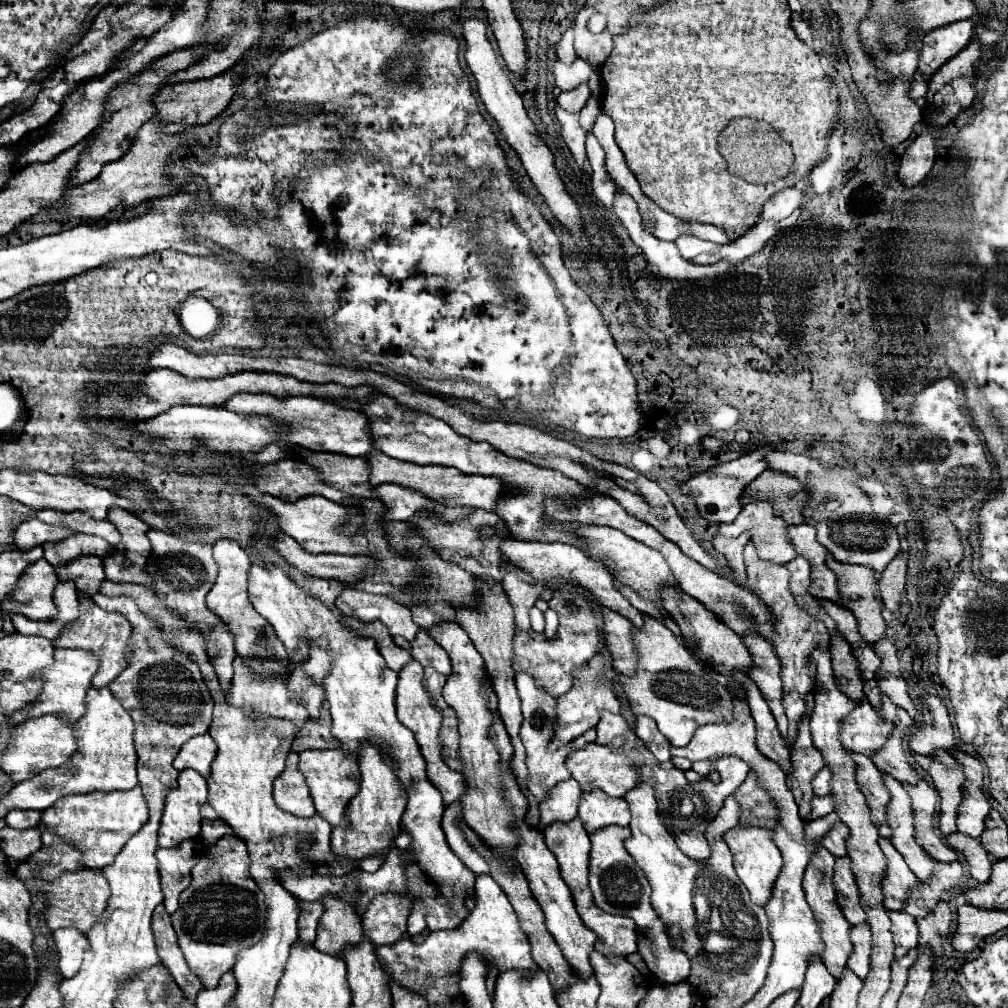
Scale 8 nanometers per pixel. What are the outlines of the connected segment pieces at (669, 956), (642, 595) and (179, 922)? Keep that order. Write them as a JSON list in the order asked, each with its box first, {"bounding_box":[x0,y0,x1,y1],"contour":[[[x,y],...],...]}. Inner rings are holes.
[{"bounding_box":[590,825,690,983],"contour":[[[608,825],[606,829],[598,829],[598,833],[590,835],[592,851],[590,851],[590,889],[594,893],[594,901],[600,909],[616,915],[624,915],[636,921],[638,925],[638,953],[646,961],[650,973],[662,983],[680,983],[686,981],[690,971],[690,961],[686,953],[672,949],[668,943],[668,935],[664,933],[664,923],[656,915],[650,903],[650,883],[642,869],[634,863],[630,853],[624,849],[624,841],[630,837],[628,827]]]},{"bounding_box":[562,523,674,621],"contour":[[[562,523],[564,531],[570,531],[574,535],[578,535],[584,541],[584,553],[586,557],[590,557],[592,561],[598,561],[604,569],[606,569],[606,561],[614,561],[614,569],[618,569],[618,573],[612,573],[614,577],[614,587],[642,613],[664,621],[664,615],[660,611],[662,607],[662,599],[658,595],[658,587],[664,583],[672,583],[674,575],[670,573],[670,567],[666,565],[664,557],[634,541],[632,537],[624,535],[618,529],[610,529],[610,527],[602,527],[602,525],[580,525],[580,523]],[[602,557],[606,557],[606,561],[602,561]]]},{"bounding_box":[172,835,266,989],"contour":[[[224,835],[200,857],[192,869],[192,883],[180,893],[180,907],[172,915],[178,945],[206,989],[214,989],[222,973],[236,963],[236,953],[262,937],[266,919],[264,893],[248,875],[246,845],[236,835]]]}]

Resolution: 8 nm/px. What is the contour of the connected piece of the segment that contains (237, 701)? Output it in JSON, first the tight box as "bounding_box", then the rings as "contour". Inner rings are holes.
{"bounding_box":[228,657,308,733],"contour":[[[236,657],[234,661],[234,679],[232,679],[232,695],[228,697],[228,703],[234,705],[234,707],[240,707],[240,709],[250,709],[252,711],[258,711],[258,713],[264,713],[264,715],[272,715],[272,717],[278,717],[278,719],[288,719],[294,723],[294,731],[298,733],[300,727],[308,721],[308,713],[306,709],[294,701],[294,697],[288,701],[288,695],[292,695],[284,681],[276,675],[266,675],[264,679],[256,679],[256,675],[242,663],[240,657]]]}

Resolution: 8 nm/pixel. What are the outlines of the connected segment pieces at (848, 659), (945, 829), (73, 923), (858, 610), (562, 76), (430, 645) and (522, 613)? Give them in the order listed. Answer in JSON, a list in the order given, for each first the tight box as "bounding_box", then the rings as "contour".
[{"bounding_box":[830,635,864,701],"contour":[[[834,635],[830,639],[830,655],[832,655],[834,679],[838,681],[838,689],[842,689],[846,697],[852,697],[852,701],[860,701],[864,697],[864,691],[862,691],[864,683],[848,641],[840,635]]]},{"bounding_box":[914,751,964,835],"contour":[[[938,751],[934,753],[934,757],[922,757],[914,753],[914,759],[932,777],[932,783],[940,793],[938,829],[942,831],[942,835],[954,833],[956,809],[962,801],[962,783],[964,783],[962,767],[954,761],[954,757],[948,751]]]},{"bounding_box":[42,869,110,935],"contour":[[[80,869],[78,873],[64,873],[54,881],[54,885],[42,885],[46,889],[46,897],[50,897],[50,905],[46,905],[46,925],[48,929],[62,929],[62,927],[76,927],[86,935],[90,927],[98,921],[108,903],[110,889],[108,881],[102,873],[94,869]]]},{"bounding_box":[826,557,886,643],"contour":[[[826,557],[826,565],[838,573],[838,581],[842,581],[842,601],[846,601],[846,609],[858,619],[858,631],[868,643],[876,643],[886,635],[886,621],[882,617],[882,603],[878,597],[876,575],[862,565],[850,565],[836,561],[834,557]]]},{"bounding_box":[554,57,594,89],"contour":[[[580,57],[572,65],[564,65],[560,59],[556,59],[554,63],[554,77],[560,89],[576,89],[582,83],[588,83],[592,71],[594,69],[590,67],[590,63],[586,63]]]},{"bounding_box":[394,631,452,677],"contour":[[[420,631],[420,633],[416,635],[416,639],[410,641],[410,643],[404,641],[404,639],[400,639],[400,637],[396,637],[394,641],[396,641],[398,647],[408,649],[410,655],[412,655],[422,667],[430,665],[430,667],[438,669],[440,673],[444,673],[446,677],[450,675],[450,669],[452,669],[450,657],[444,653],[442,647],[438,647],[436,641],[432,641],[424,631]]]},{"bounding_box":[502,573,554,631],"contour":[[[506,573],[502,579],[502,587],[508,595],[510,605],[514,605],[514,621],[518,621],[518,631],[530,629],[528,611],[534,607],[538,599],[550,601],[554,591],[548,589],[544,583],[522,583],[516,575]]]}]

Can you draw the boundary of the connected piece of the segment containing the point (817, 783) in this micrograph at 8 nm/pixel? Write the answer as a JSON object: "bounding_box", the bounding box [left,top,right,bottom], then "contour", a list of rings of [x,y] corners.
{"bounding_box":[814,767,832,795],"contour":[[[824,767],[820,769],[820,773],[814,777],[814,793],[816,795],[830,795],[830,777],[832,777],[832,771],[830,767]]]}

